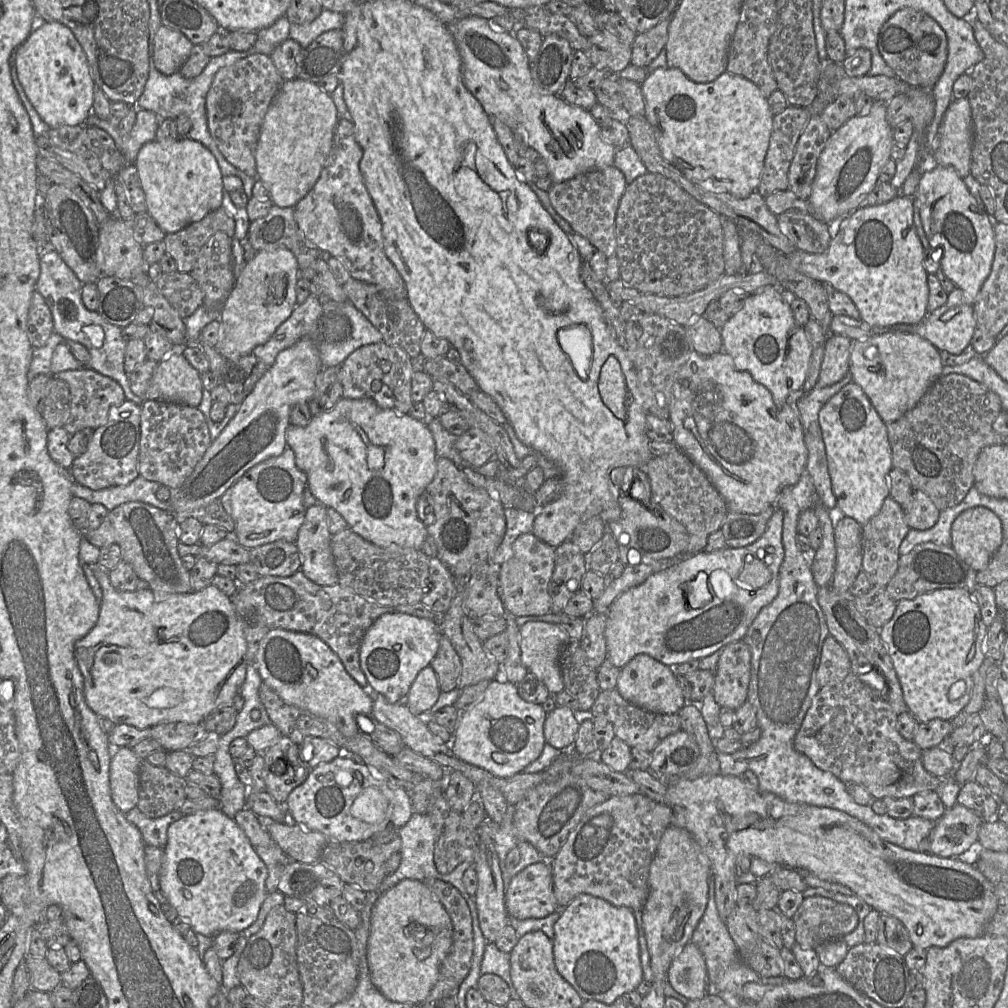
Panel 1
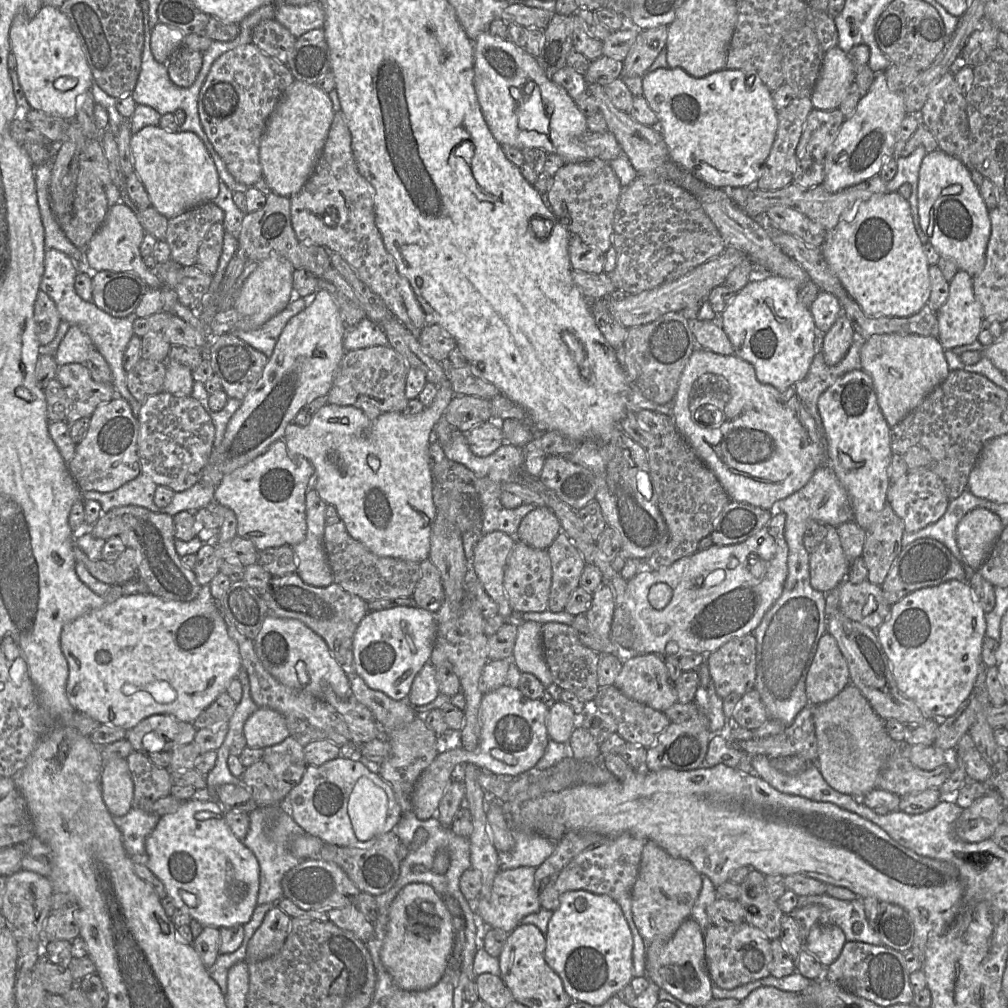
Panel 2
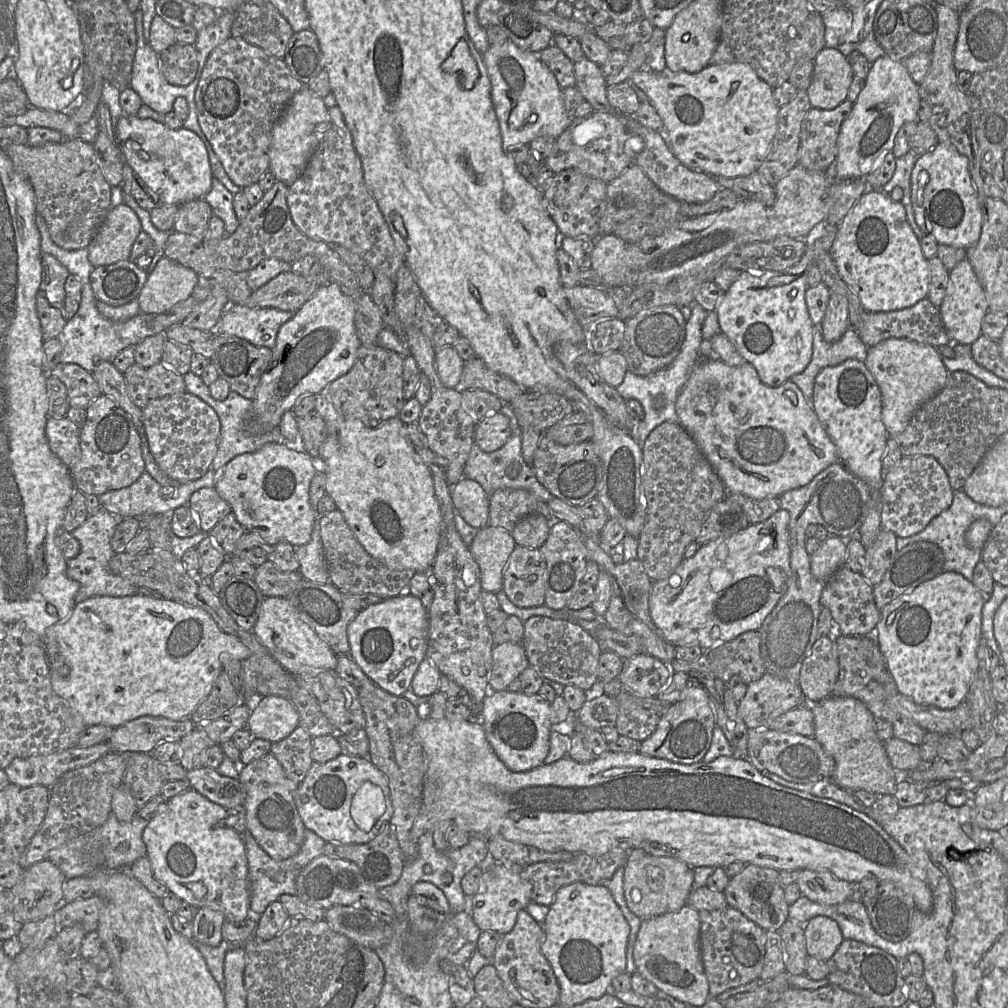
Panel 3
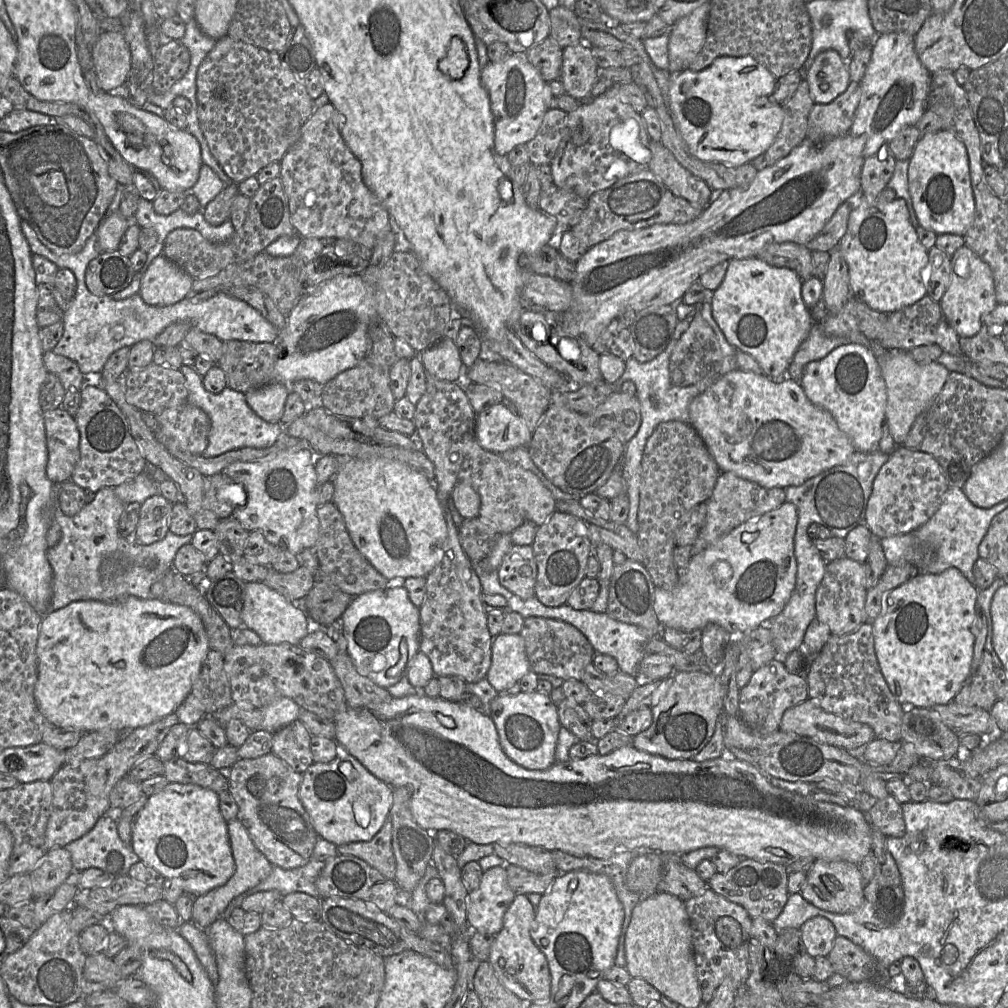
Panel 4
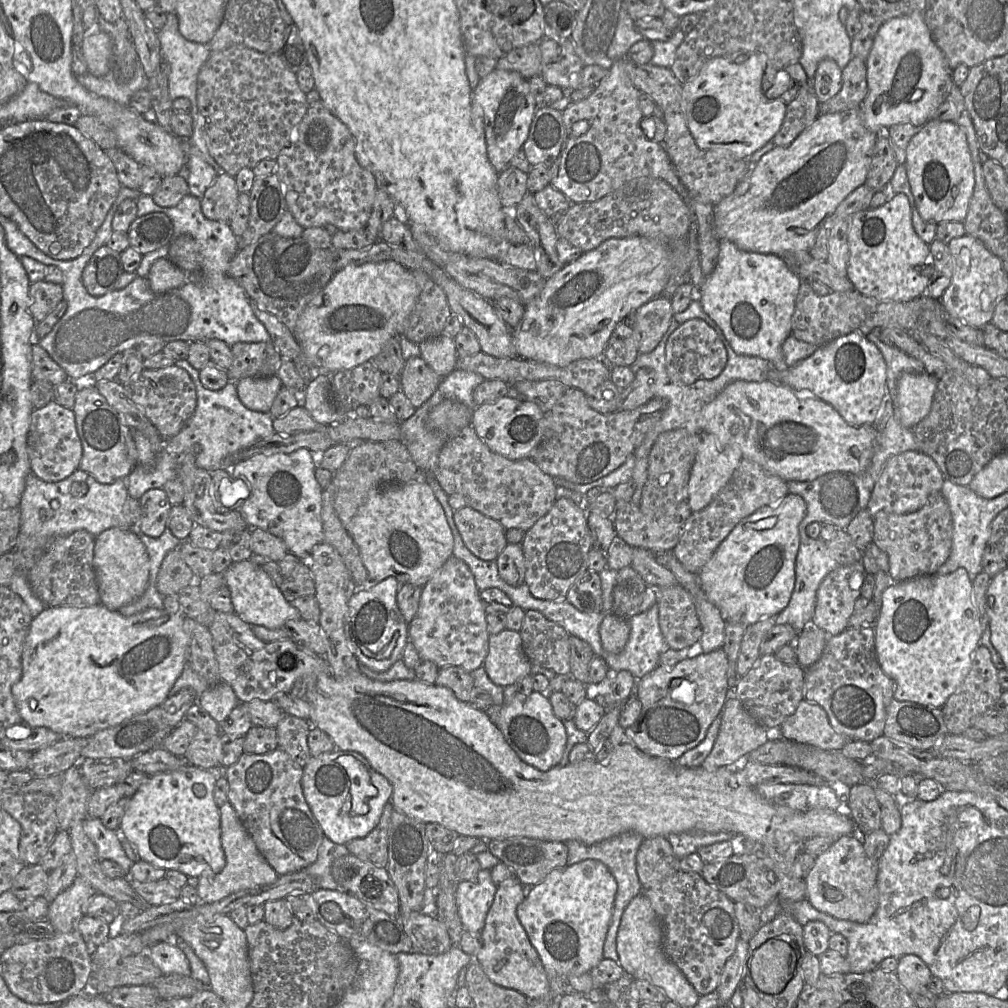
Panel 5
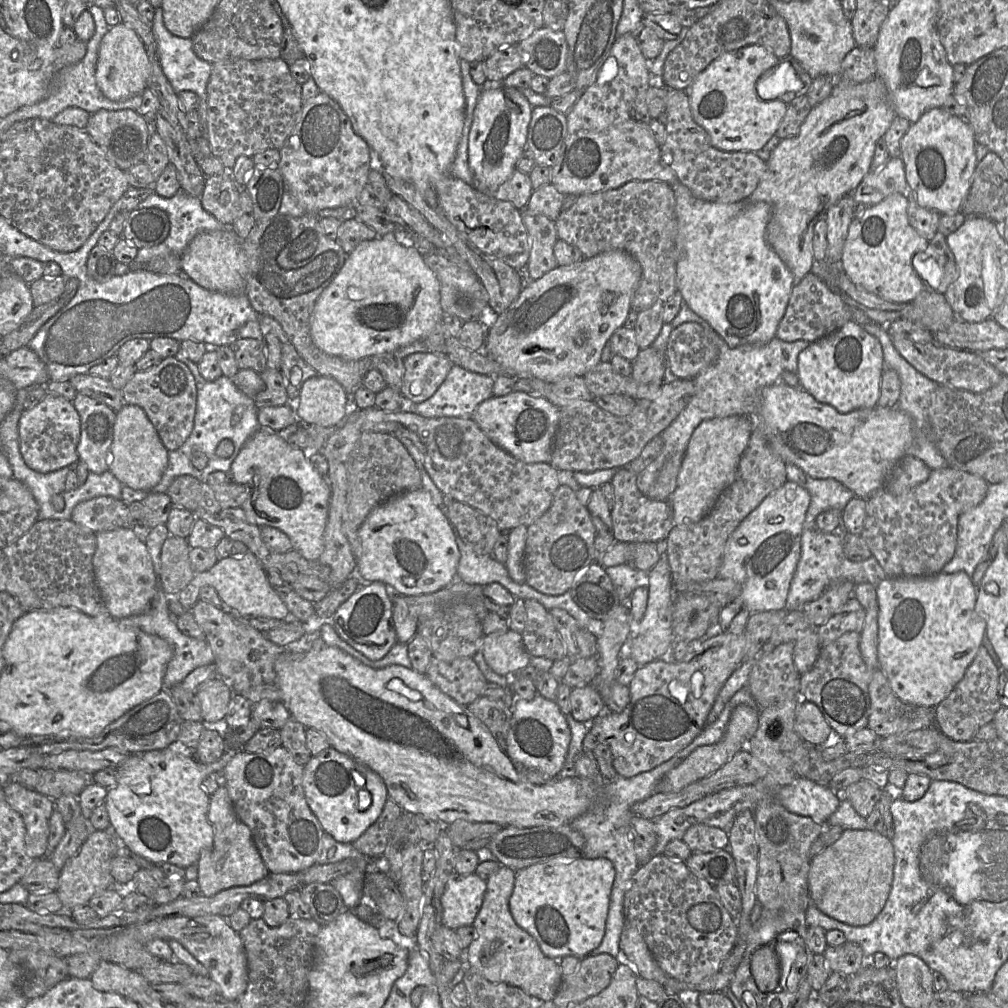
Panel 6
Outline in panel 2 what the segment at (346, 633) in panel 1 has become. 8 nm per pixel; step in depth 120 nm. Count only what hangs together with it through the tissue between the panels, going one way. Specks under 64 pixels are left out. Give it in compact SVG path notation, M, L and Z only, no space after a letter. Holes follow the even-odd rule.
M296 572L273 577L261 598L266 604L267 615L301 621L324 639L331 654L347 675L356 673L353 637L362 619L370 612L365 600L344 591L335 583L327 587L306 584Z

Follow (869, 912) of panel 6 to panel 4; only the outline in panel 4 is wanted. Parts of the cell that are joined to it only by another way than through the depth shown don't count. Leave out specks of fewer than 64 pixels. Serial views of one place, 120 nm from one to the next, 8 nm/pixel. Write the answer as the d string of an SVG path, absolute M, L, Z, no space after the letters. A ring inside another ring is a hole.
M817 859L806 874L800 894L807 902L821 910L835 914L853 912L864 903L863 877L859 865L844 860Z

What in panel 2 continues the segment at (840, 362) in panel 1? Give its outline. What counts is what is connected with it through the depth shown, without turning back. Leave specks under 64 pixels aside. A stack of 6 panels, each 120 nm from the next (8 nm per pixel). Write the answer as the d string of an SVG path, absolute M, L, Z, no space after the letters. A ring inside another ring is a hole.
M841 312L823 338L822 353L828 366L838 364L852 344L854 329L847 316Z

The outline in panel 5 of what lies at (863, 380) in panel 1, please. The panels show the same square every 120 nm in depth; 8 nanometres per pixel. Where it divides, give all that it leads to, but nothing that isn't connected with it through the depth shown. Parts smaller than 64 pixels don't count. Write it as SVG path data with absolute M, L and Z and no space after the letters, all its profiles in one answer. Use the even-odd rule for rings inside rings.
M902 373L897 381L897 390L895 398L895 408L899 412L900 424L907 428L913 429L929 413L935 394L938 379L927 373Z

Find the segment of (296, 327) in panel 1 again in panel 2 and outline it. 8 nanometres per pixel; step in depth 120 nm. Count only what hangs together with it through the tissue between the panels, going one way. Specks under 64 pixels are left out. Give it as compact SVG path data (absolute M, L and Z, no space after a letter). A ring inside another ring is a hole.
M315 293L303 298L294 296L284 310L269 319L261 327L250 331L235 329L232 332L270 358L287 322L310 305L314 299ZM367 316L357 325L347 327L343 346L344 350L351 351L372 346L390 345L389 340L379 324Z

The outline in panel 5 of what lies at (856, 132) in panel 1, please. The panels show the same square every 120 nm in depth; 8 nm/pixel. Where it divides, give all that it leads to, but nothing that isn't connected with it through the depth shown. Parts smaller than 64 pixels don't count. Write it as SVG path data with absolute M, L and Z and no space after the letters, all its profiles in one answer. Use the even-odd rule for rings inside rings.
M920 12L895 17L882 23L866 59L866 67L867 95L862 101L860 112L864 125L875 133L885 132L890 126L902 123L921 128L945 101L953 82L952 70L943 52L933 41L924 15Z

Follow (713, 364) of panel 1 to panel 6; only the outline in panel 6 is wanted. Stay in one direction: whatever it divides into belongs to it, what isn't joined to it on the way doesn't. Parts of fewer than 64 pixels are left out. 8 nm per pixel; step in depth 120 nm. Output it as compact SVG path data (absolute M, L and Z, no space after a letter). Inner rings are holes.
M777 382L763 389L754 421L759 421L762 425L770 447L785 464L798 466L812 478L833 478L863 499L883 489L889 472L907 455L914 438L912 419L900 410L897 404L891 408L875 406L843 414L831 405L817 401L801 387L791 387L783 382Z

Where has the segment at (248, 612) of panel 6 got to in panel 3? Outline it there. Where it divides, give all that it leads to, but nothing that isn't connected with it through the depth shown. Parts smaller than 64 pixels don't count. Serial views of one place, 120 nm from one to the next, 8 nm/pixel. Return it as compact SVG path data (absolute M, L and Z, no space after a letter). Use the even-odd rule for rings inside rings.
M265 597L252 630L270 655L291 674L319 673L335 670L338 656L318 634L304 622L287 598Z

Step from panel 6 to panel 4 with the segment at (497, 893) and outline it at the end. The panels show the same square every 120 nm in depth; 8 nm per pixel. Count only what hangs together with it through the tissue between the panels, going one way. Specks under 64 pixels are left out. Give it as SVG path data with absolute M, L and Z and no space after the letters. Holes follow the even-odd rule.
M516 894L503 918L503 927L494 937L488 962L499 982L525 1004L542 1003L551 994L551 974L546 956L531 937L535 907L524 894Z

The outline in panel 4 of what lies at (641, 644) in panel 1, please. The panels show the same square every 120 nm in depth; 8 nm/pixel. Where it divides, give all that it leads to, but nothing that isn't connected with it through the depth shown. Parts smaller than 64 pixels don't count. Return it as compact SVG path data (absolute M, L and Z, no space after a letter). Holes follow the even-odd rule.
M785 501L777 509L742 523L706 550L692 556L688 565L679 570L679 579L674 588L655 588L653 607L662 627L686 632L702 631L708 624L715 623L732 636L738 636L766 625L782 612L795 588L797 562L794 536L797 522L797 507Z

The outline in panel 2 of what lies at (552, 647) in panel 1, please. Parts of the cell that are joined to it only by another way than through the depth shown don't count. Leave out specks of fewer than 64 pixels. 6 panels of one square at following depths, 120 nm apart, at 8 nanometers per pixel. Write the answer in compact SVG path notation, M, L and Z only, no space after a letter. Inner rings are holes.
M531 620L518 623L512 660L521 673L527 672L535 675L544 687L553 683L544 657L541 623Z

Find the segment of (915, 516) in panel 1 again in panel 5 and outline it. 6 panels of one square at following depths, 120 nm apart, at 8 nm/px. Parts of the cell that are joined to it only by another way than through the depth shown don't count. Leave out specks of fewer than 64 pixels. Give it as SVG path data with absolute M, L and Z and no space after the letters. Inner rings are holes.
M905 451L887 460L866 509L872 518L880 511L899 515L913 513L927 503L931 494L940 492L943 483L944 477L930 456L920 451Z

